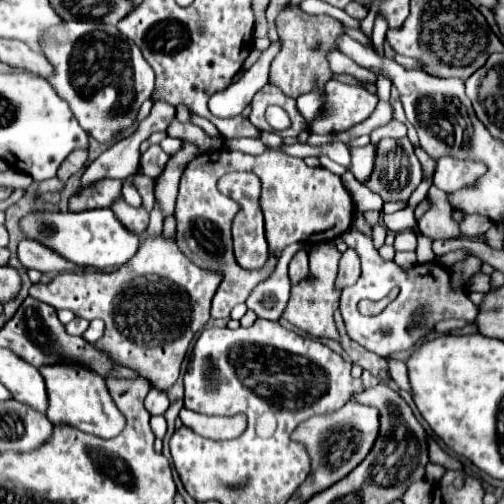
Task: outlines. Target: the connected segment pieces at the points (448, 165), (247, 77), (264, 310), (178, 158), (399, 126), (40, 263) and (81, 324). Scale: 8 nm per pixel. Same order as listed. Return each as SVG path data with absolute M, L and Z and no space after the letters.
M441 157L433 175L433 185L447 195L475 185L487 170L483 163L455 161L453 157Z
M281 39L271 43L269 49L265 49L261 53L261 57L253 63L251 69L247 69L243 73L243 77L229 85L223 91L217 91L211 99L209 99L209 111L215 117L235 117L241 115L241 111L249 105L251 95L255 95L259 91L259 87L263 87L267 83L267 75L269 75L269 65L275 59L275 55L281 49Z
M295 243L295 245L289 245L287 249L283 249L283 253L279 255L279 263L277 263L275 271L271 273L271 277L261 281L247 297L247 301L245 301L247 309L255 311L257 317L277 321L283 315L287 301L289 301L289 289L291 289L287 265L289 265L291 257L295 255L295 251L299 251L301 247L303 247L301 243Z
M185 143L183 149L167 161L163 173L155 179L155 201L159 201L159 207L161 207L165 219L169 215L173 215L175 197L177 197L177 185L179 185L181 173L185 169L185 165L191 159L195 159L197 155L199 155L199 149L195 145L191 145L191 143Z
M391 121L391 123L379 127L379 129L375 129L371 133L371 143L377 143L377 141L381 141L385 137L405 137L405 135L407 135L407 127L403 123L399 123L399 121Z
M23 239L19 243L19 261L23 267L37 269L41 273L71 271L75 267L73 263L59 257L55 251L43 247L43 245L37 245L37 241L31 241L31 239Z
M75 317L71 323L65 325L65 331L67 331L69 335L83 335L83 331L85 331L87 327L89 327L89 321L87 321L87 319Z

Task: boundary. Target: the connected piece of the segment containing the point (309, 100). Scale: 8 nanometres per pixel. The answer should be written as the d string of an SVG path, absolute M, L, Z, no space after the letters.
M315 87L310 93L297 98L296 105L305 120L311 122L320 109L321 92Z

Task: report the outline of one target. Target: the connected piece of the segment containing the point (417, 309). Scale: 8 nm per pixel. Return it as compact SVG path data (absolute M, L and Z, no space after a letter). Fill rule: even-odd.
M351 227L347 233L341 235L341 239L347 243L347 247L357 251L363 271L361 271L359 281L353 287L343 289L341 299L339 299L339 311L343 315L347 335L359 345L363 345L367 351L373 351L381 357L389 357L397 351L405 351L413 347L427 331L431 333L437 321L455 317L455 319L465 319L471 323L477 317L477 305L469 301L465 291L451 289L449 271L443 269L441 265L435 265L435 263L413 265L411 269L403 271L393 261L383 261L381 255L373 249L373 245L367 243L367 235L359 231L357 227ZM377 281L391 281L401 289L401 293L393 303L387 305L387 309L381 315L363 317L357 313L357 303L361 299L367 299L369 287L377 289Z

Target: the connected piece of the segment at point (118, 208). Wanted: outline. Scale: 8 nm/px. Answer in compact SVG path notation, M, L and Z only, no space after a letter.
M123 199L115 201L111 207L109 207L115 217L125 225L125 229L141 235L145 229L147 229L147 223L149 223L149 213L141 207L141 209L135 209L131 205L127 205Z

